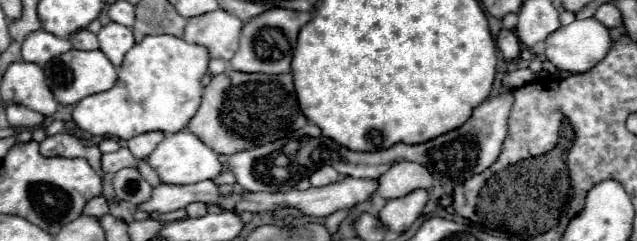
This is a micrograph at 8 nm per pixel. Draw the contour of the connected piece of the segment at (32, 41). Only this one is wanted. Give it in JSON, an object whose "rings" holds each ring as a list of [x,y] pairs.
{"rings":[[[38,29],[34,33],[30,33],[24,43],[22,43],[22,59],[30,61],[30,63],[38,63],[44,65],[50,59],[62,55],[64,51],[70,51],[72,45],[68,39],[56,37],[44,29]]]}

